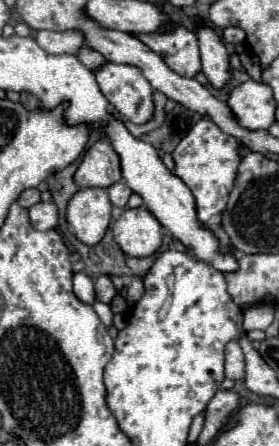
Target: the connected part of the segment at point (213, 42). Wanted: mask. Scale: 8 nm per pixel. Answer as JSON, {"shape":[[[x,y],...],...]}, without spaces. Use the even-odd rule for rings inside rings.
{"shape":[[[206,26],[198,30],[198,42],[200,42],[200,54],[202,54],[202,72],[206,74],[208,82],[216,90],[224,88],[232,78],[226,46],[216,36],[216,32]]]}

